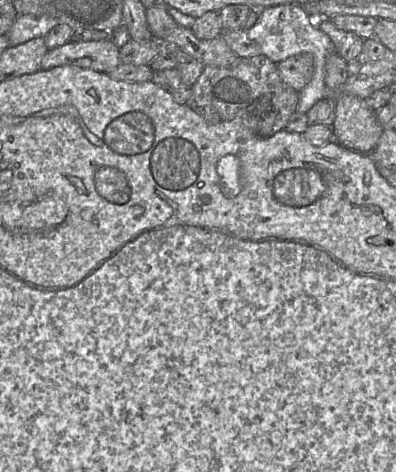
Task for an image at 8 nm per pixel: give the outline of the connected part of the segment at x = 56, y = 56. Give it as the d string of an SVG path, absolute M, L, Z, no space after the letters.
M70 41L44 55L41 70L58 66L74 65L97 72L109 73L121 64L120 49L107 41Z

